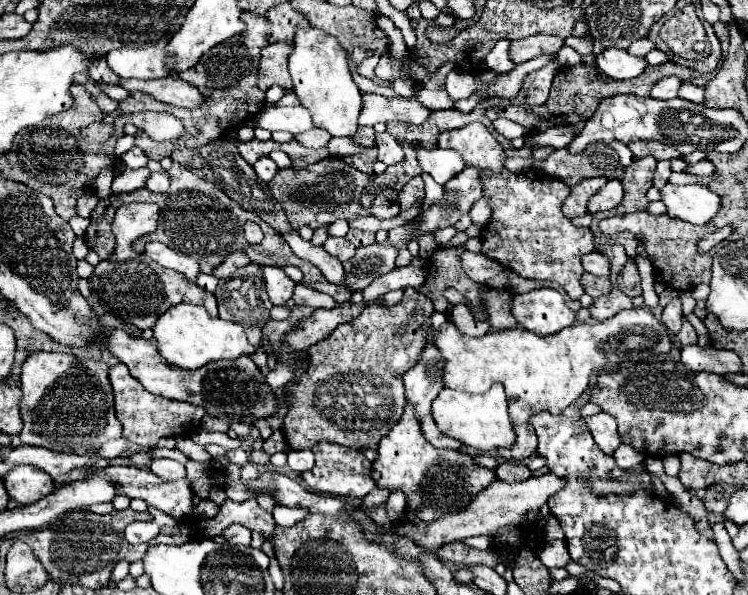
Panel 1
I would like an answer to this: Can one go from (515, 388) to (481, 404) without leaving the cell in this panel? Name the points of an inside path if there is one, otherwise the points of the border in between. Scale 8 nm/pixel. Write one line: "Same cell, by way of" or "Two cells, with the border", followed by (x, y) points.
Two cells, with the border (446, 388), (467, 390), (471, 393), (481, 394), (489, 391), (496, 382), (501, 382), (506, 393), (508, 412), (515, 432)

